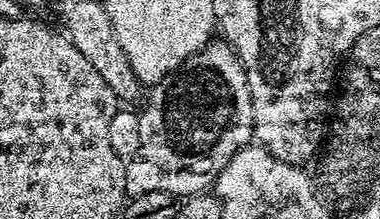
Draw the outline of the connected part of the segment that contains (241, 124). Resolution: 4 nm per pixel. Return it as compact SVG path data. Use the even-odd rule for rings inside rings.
M213 39L210 40L209 44L204 45L203 48L200 49L195 55L191 55L183 64L180 65L175 71L171 71L166 75L163 79L159 79L159 83L155 86L152 86L148 90L147 96L144 98L145 106L142 109L139 109L139 147L135 151L135 155L133 157L128 158L126 167L125 167L125 191L126 194L130 198L137 197L139 195L144 195L151 191L157 192L167 192L170 193L176 199L184 199L187 197L192 197L195 193L203 193L206 192L216 182L217 176L221 174L223 171L223 167L227 167L227 163L234 157L235 154L238 153L243 146L250 144L254 140L253 136L253 104L251 103L251 91L247 87L247 75L245 74L245 69L241 66L241 61L237 58L237 53L233 50L233 46L229 44L228 41L224 39ZM163 105L179 105L179 111L181 111L181 105L195 105L195 109L197 107L201 107L201 113L205 115L205 123L201 123L201 131L197 131L197 133L191 133L191 157L195 159L195 165L199 167L199 171L192 171L192 163L191 159L187 159L187 169L185 169L185 163L183 163L183 159L179 161L179 155L171 155L167 149L171 149L169 145L163 145L163 141L167 141L167 139L161 139L161 135L165 135L165 129L163 129L163 113L161 113L161 107Z

